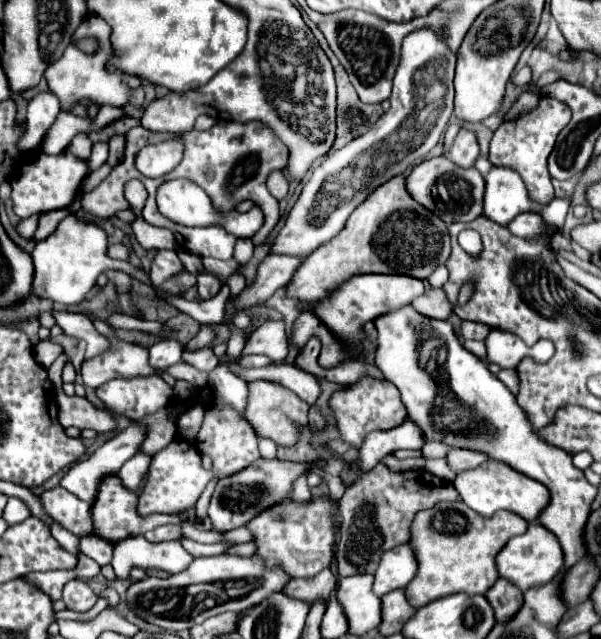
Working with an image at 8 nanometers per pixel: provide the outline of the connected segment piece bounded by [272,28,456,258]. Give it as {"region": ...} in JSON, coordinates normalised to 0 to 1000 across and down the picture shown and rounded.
{"region":[[[702,44],[672,59],[669,94],[649,150],[652,169],[612,207],[546,241],[522,266],[453,382],[453,397],[509,404],[572,357],[589,326],[599,322],[629,288],[639,288],[659,272],[676,272],[696,247],[709,244],[729,225],[755,175],[755,106],[759,85],[752,85],[715,44]]]}

